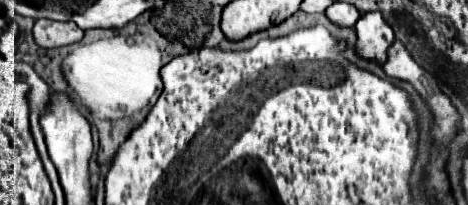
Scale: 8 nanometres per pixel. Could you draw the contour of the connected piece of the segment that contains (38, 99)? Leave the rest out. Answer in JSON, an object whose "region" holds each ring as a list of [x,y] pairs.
{"region":[[[19,62],[17,66],[19,74],[23,74],[23,80],[29,82],[29,118],[31,118],[31,130],[39,128],[39,116],[43,112],[43,106],[49,96],[49,86],[41,80],[41,76],[25,62]]]}

